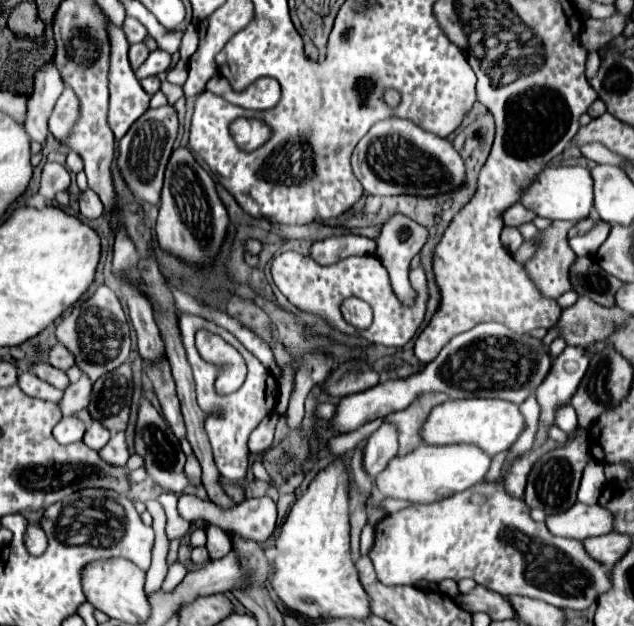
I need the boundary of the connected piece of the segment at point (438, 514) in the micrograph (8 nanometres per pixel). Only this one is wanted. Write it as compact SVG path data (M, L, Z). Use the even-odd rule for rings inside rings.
M483 480L481 484L473 484L473 488L445 500L425 506L411 504L403 510L387 514L385 520L375 526L375 542L369 550L369 558L375 564L379 580L389 586L415 584L417 580L441 582L447 578L473 578L477 584L503 596L521 594L539 598L557 608L573 610L589 608L611 586L609 572L583 550L581 542L553 536L545 522L535 522L531 518L531 508L525 504L525 500L507 494L505 486L497 480Z

